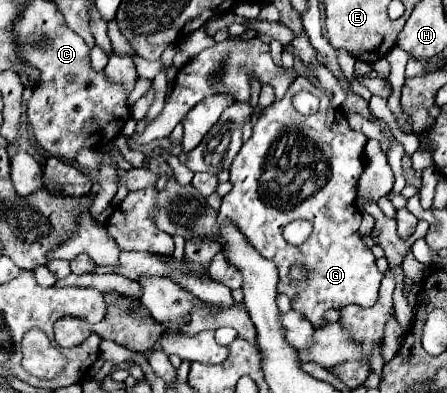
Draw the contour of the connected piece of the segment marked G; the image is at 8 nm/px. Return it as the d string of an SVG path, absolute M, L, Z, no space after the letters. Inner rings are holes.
M299 76L281 101L275 101L271 107L265 107L259 113L251 139L241 147L239 155L231 165L233 189L223 197L223 203L219 209L221 219L233 219L239 225L241 233L249 239L249 243L265 259L271 259L277 265L279 269L277 291L285 293L291 299L293 309L303 313L313 323L313 327L321 327L323 313L327 309L339 309L351 303L361 307L373 307L379 299L379 285L381 285L383 273L377 269L371 249L361 241L361 235L357 231L361 225L361 213L355 207L355 195L357 195L357 179L365 169L363 165L365 143L367 143L367 137L349 127L343 111L333 107L331 99L309 78ZM303 90L319 96L321 100L321 109L315 115L305 117L297 113L291 105L293 93ZM295 219L307 219L313 223L313 233L309 241L305 241L299 247L293 247L283 239L283 227ZM293 265L301 265L307 269L305 281L301 283L291 281L289 267Z

